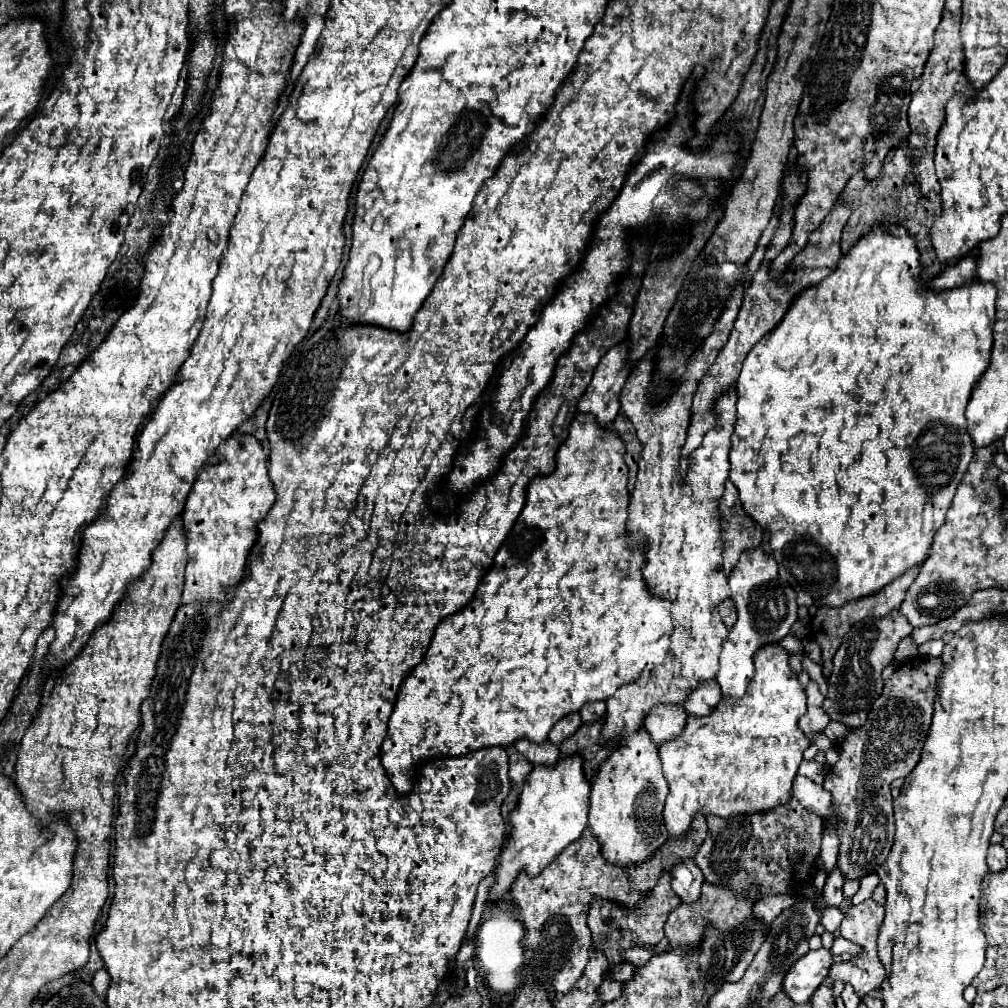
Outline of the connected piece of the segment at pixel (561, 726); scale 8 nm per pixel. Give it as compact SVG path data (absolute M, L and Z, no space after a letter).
M576 712L576 714L568 714L568 718L562 718L560 722L556 722L556 726L550 730L548 740L550 740L552 744L560 746L562 740L568 738L568 736L572 736L580 726L582 726L580 714L578 714L578 712Z

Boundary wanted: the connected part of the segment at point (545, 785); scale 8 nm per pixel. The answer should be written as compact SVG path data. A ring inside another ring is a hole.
M580 756L566 758L554 766L536 766L518 796L516 808L510 812L510 834L498 854L494 884L488 890L488 902L498 904L506 898L512 882L520 872L528 876L540 874L568 844L576 842L588 822L590 782L584 780Z

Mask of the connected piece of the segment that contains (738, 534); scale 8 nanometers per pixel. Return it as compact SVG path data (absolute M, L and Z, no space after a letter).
M730 480L726 482L726 492L720 498L718 510L722 530L722 554L724 554L720 568L726 574L730 574L742 552L760 546L762 530L758 530L758 526L754 526L742 512L738 490L732 486Z

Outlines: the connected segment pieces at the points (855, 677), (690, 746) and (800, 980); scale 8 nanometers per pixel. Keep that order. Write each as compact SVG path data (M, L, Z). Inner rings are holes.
M892 610L886 618L864 618L862 622L854 624L848 634L842 638L840 648L834 654L834 668L828 678L828 696L824 700L824 710L828 712L830 720L842 722L848 728L862 726L868 718L868 710L872 702L882 692L882 670L894 660L894 652L902 638L906 638L914 628L908 620L898 612Z
M772 644L772 646L764 646L756 652L756 674L754 678L750 680L748 684L748 690L744 694L744 698L740 700L732 700L732 698L722 698L722 702L714 708L712 714L704 716L704 718L688 718L688 724L684 728L684 732L672 740L672 742L666 742L660 746L660 760L662 760L662 770L664 770L664 778L668 780L668 786L670 786L670 792L668 792L668 798L666 798L666 804L664 804L664 826L668 830L670 836L674 838L680 838L688 832L688 826L692 822L692 818L696 814L704 814L704 816L720 816L720 818L730 818L730 816L736 816L736 814L758 814L758 812L768 812L768 810L774 810L776 806L784 806L788 804L788 800L792 798L792 782L798 774L798 766L802 762L802 754L804 750L810 746L808 738L804 736L804 732L798 728L798 718L806 714L806 696L804 696L804 688L800 686L798 682L798 676L790 670L788 666L788 654L786 650L782 650L778 644Z
M826 948L810 950L804 958L800 958L786 974L784 978L784 992L796 1002L804 1004L810 1002L812 994L818 990L818 986L828 976L828 970L832 966L832 952Z

